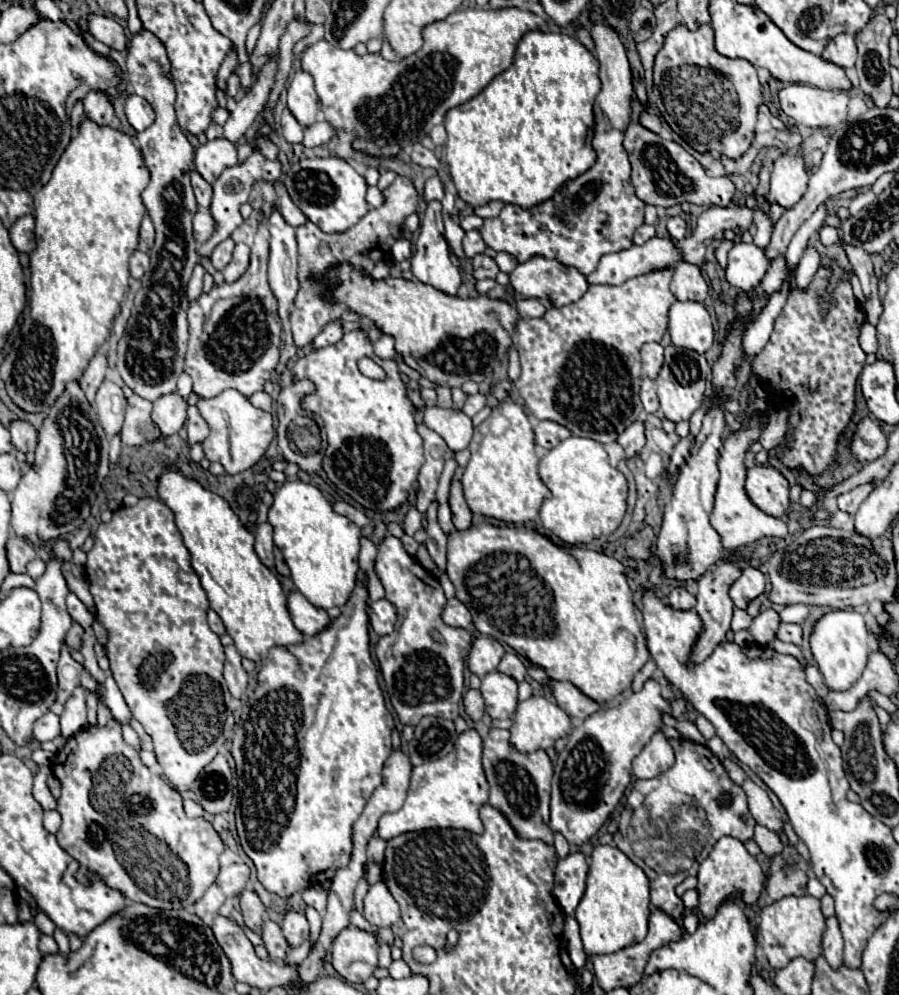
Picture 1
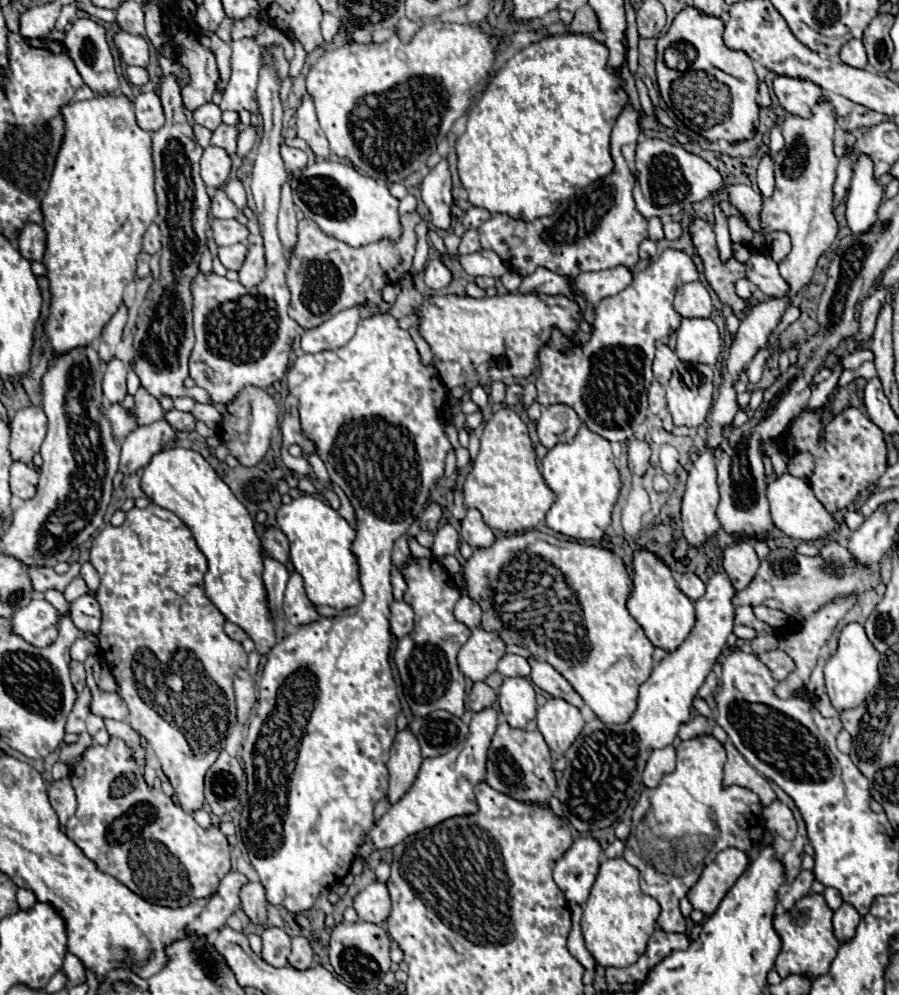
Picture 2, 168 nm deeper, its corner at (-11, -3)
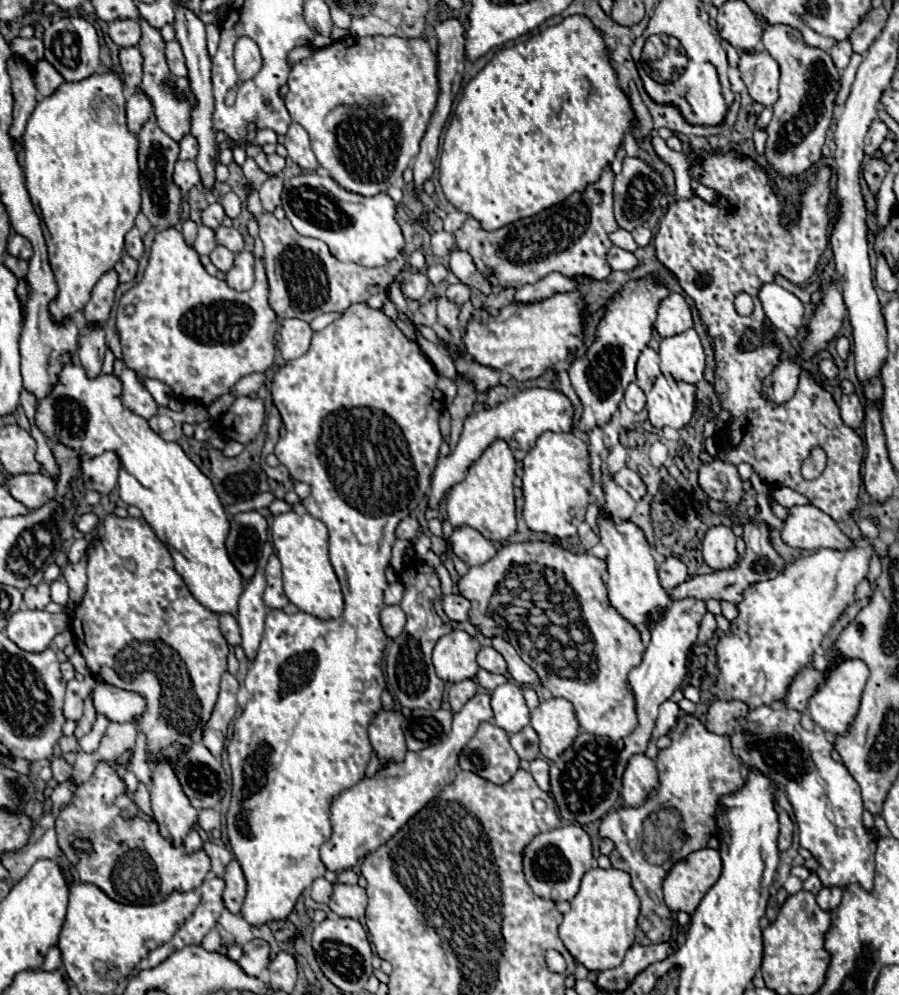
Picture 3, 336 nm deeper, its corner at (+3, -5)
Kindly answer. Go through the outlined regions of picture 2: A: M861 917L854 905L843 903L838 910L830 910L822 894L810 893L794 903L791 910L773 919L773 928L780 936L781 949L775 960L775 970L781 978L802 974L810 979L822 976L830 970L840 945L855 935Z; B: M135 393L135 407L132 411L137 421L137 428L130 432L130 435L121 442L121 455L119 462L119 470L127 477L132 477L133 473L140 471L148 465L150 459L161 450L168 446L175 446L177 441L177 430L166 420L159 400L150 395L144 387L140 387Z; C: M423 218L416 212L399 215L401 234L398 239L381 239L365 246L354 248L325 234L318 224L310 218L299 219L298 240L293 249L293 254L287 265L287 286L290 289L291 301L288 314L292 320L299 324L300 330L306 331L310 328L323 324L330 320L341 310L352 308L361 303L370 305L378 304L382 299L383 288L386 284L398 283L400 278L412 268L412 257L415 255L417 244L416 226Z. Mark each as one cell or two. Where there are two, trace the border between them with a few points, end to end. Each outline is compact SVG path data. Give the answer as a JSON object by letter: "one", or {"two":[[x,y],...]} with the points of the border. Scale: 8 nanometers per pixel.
{"A":{"two":[[833,911],[833,936],[840,944]]},"B":{"two":[[164,417],[162,416],[155,421],[137,427]]},"C":"one"}

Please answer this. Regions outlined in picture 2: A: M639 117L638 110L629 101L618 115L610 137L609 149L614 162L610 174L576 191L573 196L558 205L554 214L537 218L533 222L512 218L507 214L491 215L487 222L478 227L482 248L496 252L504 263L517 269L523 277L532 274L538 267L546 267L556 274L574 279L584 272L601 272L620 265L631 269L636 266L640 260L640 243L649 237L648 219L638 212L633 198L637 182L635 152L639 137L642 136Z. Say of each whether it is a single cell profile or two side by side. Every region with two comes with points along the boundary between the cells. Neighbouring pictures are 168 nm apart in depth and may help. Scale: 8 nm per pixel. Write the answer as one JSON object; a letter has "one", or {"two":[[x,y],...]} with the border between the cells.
{"A":"one"}

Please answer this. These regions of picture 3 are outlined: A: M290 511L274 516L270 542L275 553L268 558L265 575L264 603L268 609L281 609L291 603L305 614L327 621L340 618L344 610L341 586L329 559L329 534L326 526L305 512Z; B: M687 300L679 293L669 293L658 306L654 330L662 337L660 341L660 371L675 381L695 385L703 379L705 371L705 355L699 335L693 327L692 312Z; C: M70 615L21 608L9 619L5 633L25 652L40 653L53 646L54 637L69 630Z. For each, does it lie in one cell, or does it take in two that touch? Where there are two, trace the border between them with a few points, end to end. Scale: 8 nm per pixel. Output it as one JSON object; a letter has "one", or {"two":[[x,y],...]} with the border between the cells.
{"A":{"two":[[275,552],[280,562],[283,591],[289,602]]},"B":{"two":[[692,327],[675,335],[662,338]]},"C":"one"}

